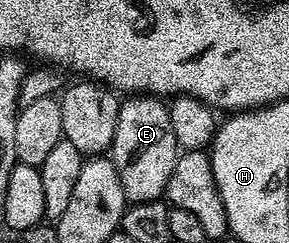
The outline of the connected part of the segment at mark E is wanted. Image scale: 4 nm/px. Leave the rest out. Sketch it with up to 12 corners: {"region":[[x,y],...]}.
{"region":[[161,97],[118,107],[112,161],[127,203],[165,195],[180,153]]}

